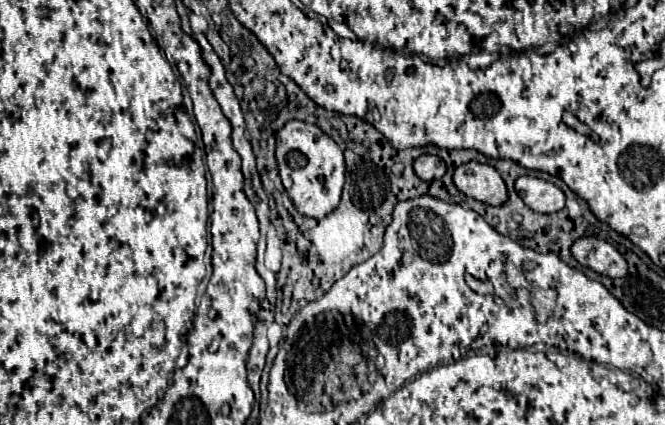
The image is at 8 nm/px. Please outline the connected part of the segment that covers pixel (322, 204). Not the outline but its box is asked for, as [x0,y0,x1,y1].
[277,120,345,218]

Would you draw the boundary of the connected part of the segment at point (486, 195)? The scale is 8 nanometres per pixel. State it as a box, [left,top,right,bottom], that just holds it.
[453,162,507,206]

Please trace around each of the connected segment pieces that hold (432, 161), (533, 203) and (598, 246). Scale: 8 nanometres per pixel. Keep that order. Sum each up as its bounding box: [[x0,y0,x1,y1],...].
[[413,154,445,182],[515,176,565,214],[571,238,627,278]]

